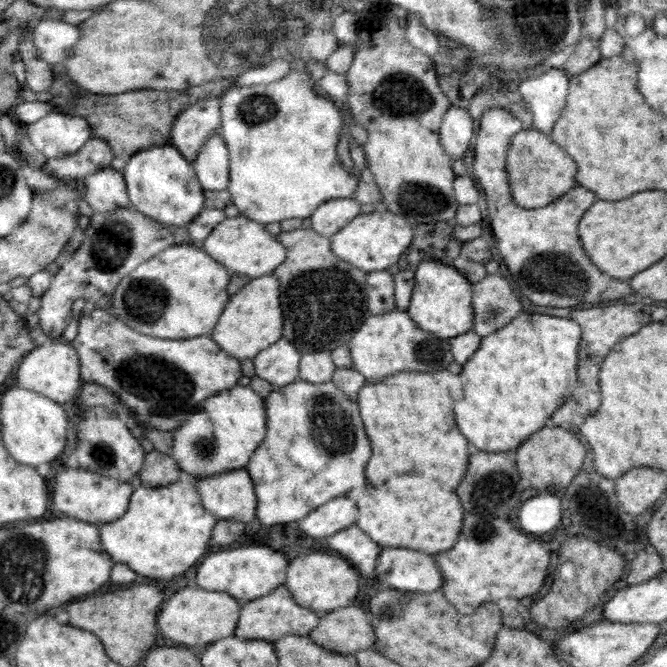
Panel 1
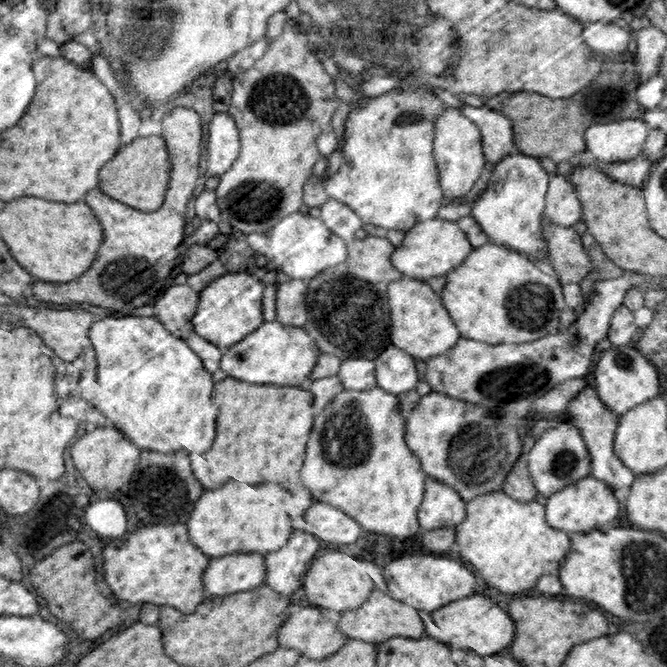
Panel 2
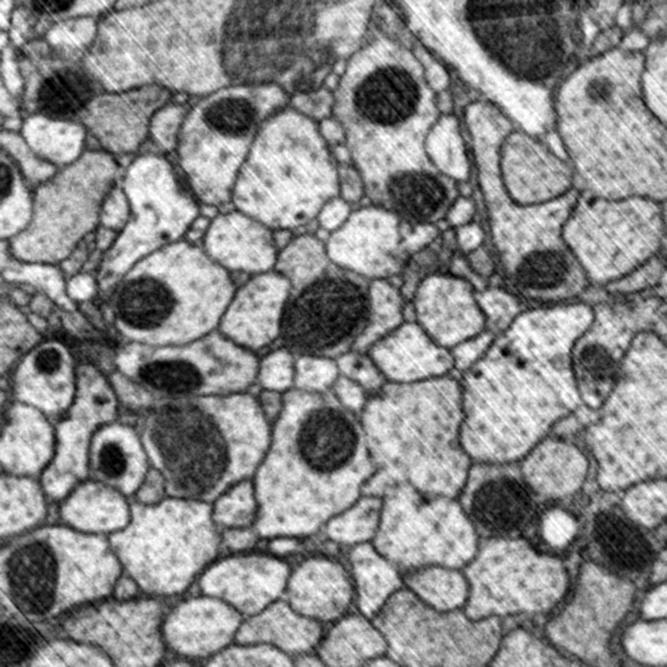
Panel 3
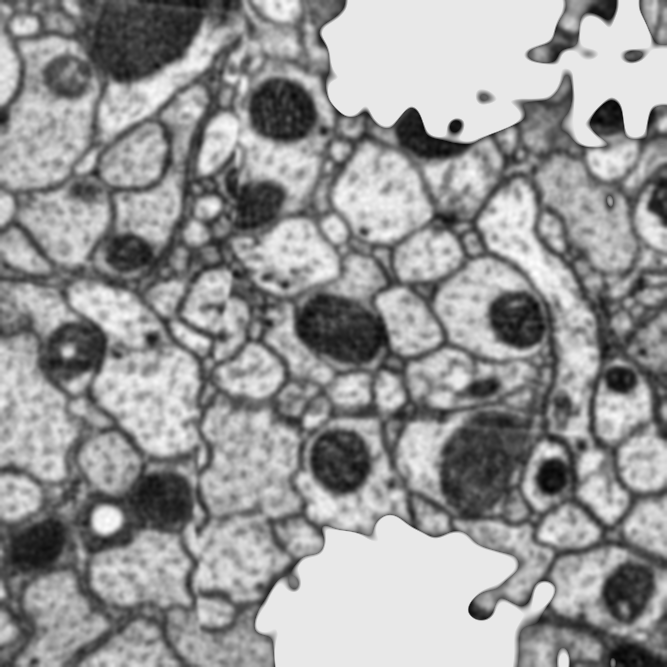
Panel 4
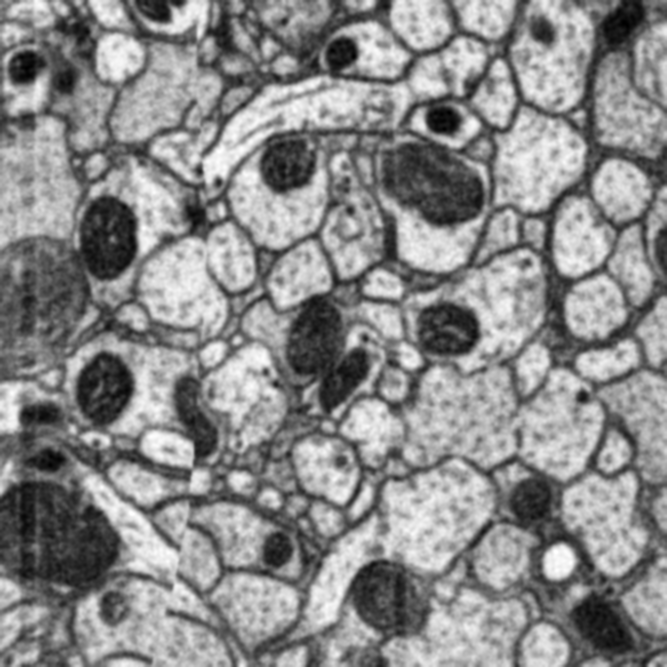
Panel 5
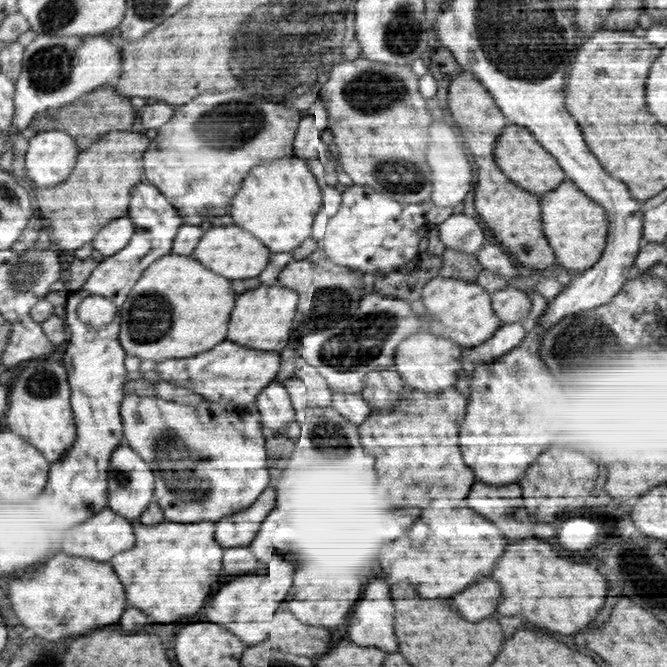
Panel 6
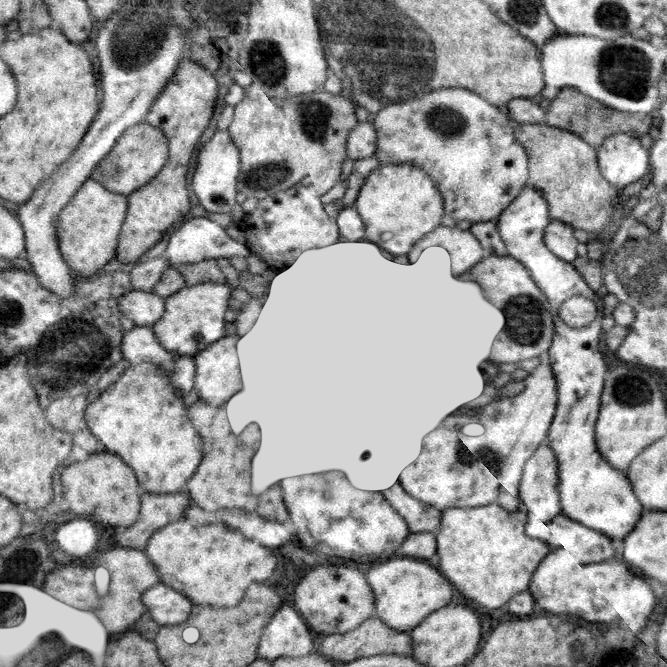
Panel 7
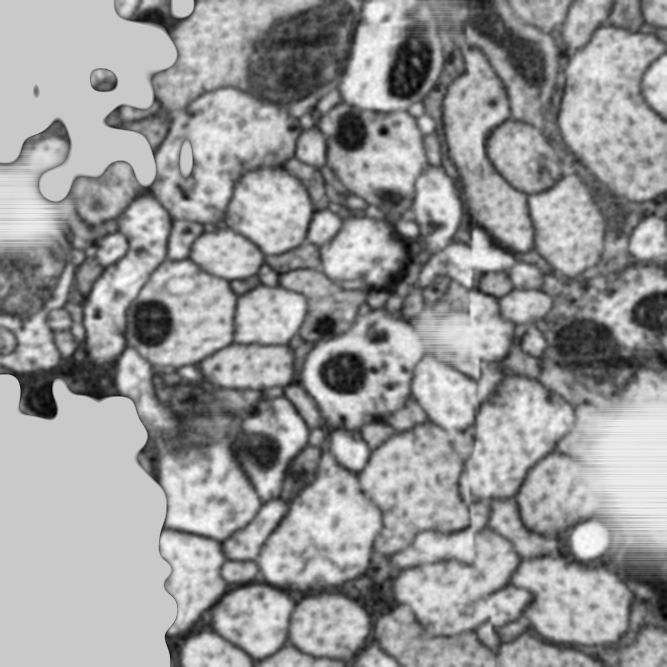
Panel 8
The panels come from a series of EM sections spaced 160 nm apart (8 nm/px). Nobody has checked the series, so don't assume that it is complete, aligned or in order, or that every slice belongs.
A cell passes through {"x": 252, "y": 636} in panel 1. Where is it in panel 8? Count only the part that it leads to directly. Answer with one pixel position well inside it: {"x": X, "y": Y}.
{"x": 289, "y": 666}

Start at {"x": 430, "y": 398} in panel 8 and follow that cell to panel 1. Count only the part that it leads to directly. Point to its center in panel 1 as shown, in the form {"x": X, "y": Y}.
{"x": 387, "y": 344}

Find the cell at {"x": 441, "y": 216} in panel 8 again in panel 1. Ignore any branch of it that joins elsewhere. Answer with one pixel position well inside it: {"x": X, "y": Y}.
{"x": 456, "y": 133}

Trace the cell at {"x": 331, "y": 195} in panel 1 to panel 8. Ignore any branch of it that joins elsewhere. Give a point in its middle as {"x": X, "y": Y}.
{"x": 269, "y": 206}

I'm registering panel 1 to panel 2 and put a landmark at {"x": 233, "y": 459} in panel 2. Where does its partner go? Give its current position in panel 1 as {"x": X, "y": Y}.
{"x": 440, "y": 455}

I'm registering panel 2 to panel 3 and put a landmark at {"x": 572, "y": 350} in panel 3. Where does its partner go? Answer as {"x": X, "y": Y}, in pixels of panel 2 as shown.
{"x": 101, "y": 354}

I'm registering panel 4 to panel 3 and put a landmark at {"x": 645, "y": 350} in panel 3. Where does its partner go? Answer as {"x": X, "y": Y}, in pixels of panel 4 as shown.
{"x": 21, "y": 336}

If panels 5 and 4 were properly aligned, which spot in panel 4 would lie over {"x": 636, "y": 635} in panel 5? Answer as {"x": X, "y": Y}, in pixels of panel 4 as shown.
{"x": 16, "y": 595}

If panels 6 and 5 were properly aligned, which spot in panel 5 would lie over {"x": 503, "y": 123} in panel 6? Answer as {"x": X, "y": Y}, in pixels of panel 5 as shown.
{"x": 150, "y": 508}

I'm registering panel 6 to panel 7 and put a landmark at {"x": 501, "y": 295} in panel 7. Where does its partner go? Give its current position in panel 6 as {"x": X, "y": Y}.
{"x": 172, "y": 295}

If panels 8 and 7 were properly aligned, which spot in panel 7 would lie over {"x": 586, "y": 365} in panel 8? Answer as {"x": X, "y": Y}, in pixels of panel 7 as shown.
{"x": 72, "y": 367}

